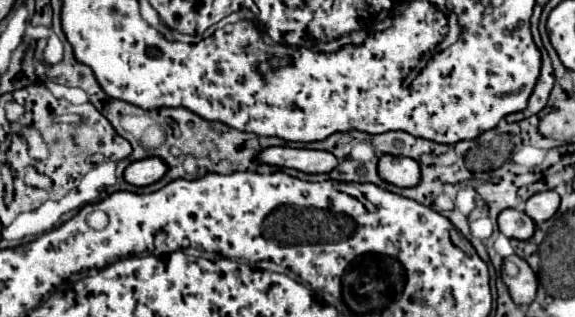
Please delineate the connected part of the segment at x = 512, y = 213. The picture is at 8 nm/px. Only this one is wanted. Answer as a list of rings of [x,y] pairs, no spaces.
[[[503,210],[499,214],[499,230],[507,238],[529,240],[535,232],[535,222],[523,210]]]

